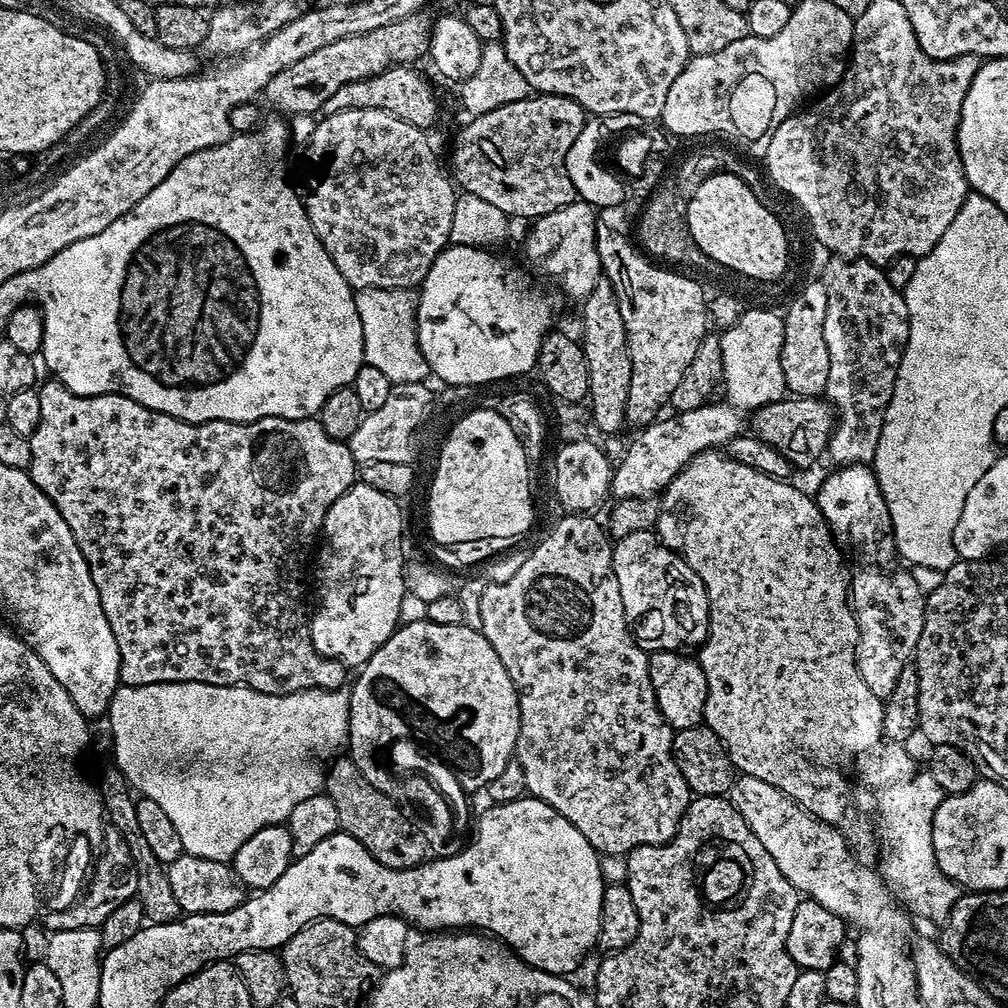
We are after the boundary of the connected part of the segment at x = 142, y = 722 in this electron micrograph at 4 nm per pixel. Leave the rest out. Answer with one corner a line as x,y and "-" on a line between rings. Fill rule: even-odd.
150,683
148,686
140,686
140,690
121,685
108,705
106,720
108,726
116,726
118,730
118,739
112,742
112,750
122,750
122,762
117,765
120,772
133,788
142,784
140,794
143,797
152,800
158,798
162,802
160,807
172,824
178,824
176,830
182,832
180,838
198,838
198,848
235,848
237,851
242,846
240,840
248,840
246,834
251,837
259,835
268,830
264,828
284,821
291,813
297,811
296,806
303,799
313,797
325,789
325,782
320,779
320,762
324,756
332,760
340,752
338,750
348,734
348,726
351,727
352,724
352,698
344,691
342,688
311,688
294,691
288,695
272,695
239,684
215,687
210,683
-
216,718
222,718
222,730
216,730
-
256,754
286,754
286,770
256,770

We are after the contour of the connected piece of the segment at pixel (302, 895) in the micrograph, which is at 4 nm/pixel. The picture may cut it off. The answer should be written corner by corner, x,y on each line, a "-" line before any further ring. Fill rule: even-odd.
343,831
313,843
306,856
293,859
292,864
279,874
269,887
256,894
256,938
271,936
276,943
283,944
306,925
321,918
336,919
359,928
374,917
386,914
400,917
400,908
404,908
404,870
394,870
376,861
363,844

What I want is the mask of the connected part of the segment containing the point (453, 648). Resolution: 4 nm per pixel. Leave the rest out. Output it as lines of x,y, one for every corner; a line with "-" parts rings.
426,618
418,622
403,624
397,627
391,638
376,650
367,663
361,667
358,674
360,676
356,682
356,692
354,691
354,722
356,728
358,724
358,750
356,753
352,752
350,757
358,770
362,772
362,777
366,778
367,782
370,782
370,785
374,786
375,789
382,791
392,788
390,786
388,768
376,761
376,752
380,750
387,751
398,740
411,740
422,747
427,753
439,757
440,760
448,765
448,768
454,774
454,778
458,780
461,788
468,794
472,794
472,792
498,779
500,776
500,764
504,764
508,760
511,761
515,753
520,728
519,691
515,688
510,674
504,668
504,664
502,664
502,660
500,660
492,644
488,642
477,627
473,626
472,628
468,625
464,622
458,625
430,623

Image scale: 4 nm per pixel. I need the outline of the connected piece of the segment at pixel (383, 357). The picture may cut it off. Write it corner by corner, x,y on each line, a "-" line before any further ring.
362,288
353,296
362,323
364,362
381,370
393,385
424,382
430,370
417,344
416,303
419,295
411,288

